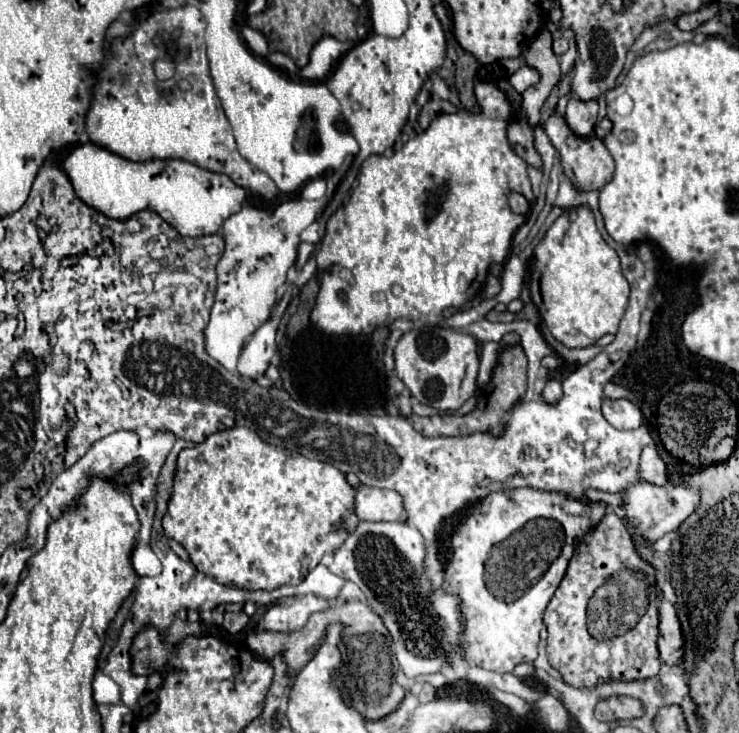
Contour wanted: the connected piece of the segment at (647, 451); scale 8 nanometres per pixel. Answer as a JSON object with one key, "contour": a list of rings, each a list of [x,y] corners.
{"contour":[[[648,445],[642,449],[640,455],[640,477],[648,483],[656,483],[656,485],[666,485],[668,483],[668,475],[666,475],[666,465],[658,455],[656,445]]]}

